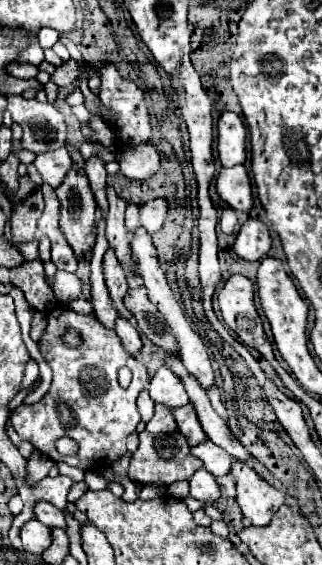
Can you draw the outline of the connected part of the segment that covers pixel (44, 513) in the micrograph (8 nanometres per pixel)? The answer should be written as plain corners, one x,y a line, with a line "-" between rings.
42,499
36,501
36,505
34,505
34,517
38,521
42,521
44,525
48,525
48,527
62,527
62,529
66,529
64,513
60,509
56,509
48,501
42,501

